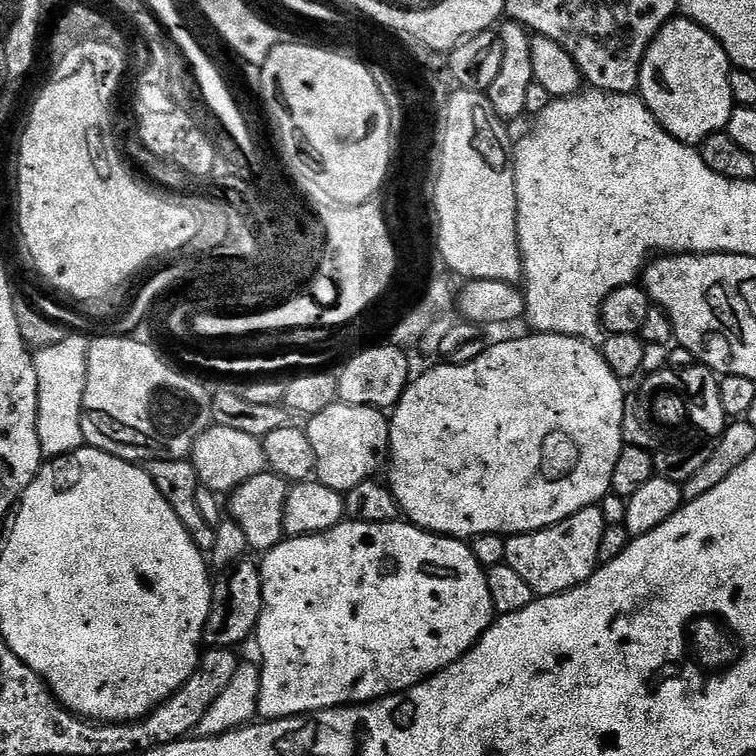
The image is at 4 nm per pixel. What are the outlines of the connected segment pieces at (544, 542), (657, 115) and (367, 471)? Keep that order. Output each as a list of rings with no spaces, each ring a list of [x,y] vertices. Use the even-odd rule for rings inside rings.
[[[600,506],[578,510],[570,518],[551,524],[541,532],[520,532],[504,541],[504,563],[515,570],[530,585],[537,597],[558,596],[585,584],[600,564],[598,545],[606,525]]]
[[[674,18],[658,30],[654,42],[646,50],[640,63],[640,87],[638,95],[654,118],[676,140],[696,146],[710,134],[725,131],[733,110],[730,94],[730,74],[734,66],[728,61],[726,50],[702,26],[687,18]]]
[[[337,402],[326,406],[322,414],[307,417],[306,431],[310,446],[314,446],[315,479],[330,486],[330,490],[347,494],[354,486],[373,479],[376,471],[387,465],[390,420],[379,408]]]

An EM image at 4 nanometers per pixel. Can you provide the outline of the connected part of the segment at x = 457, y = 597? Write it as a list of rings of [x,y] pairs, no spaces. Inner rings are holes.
[[[357,520],[339,524],[318,536],[293,536],[275,544],[263,553],[260,564],[262,578],[262,614],[254,633],[254,641],[260,647],[260,693],[257,713],[264,720],[285,720],[287,716],[307,716],[325,712],[328,708],[342,708],[366,704],[404,692],[421,684],[431,676],[449,668],[455,660],[461,660],[480,640],[480,635],[492,625],[494,613],[490,602],[490,590],[486,586],[486,570],[474,558],[471,547],[463,539],[454,536],[437,536],[417,524],[393,522],[391,524],[367,524]]]

